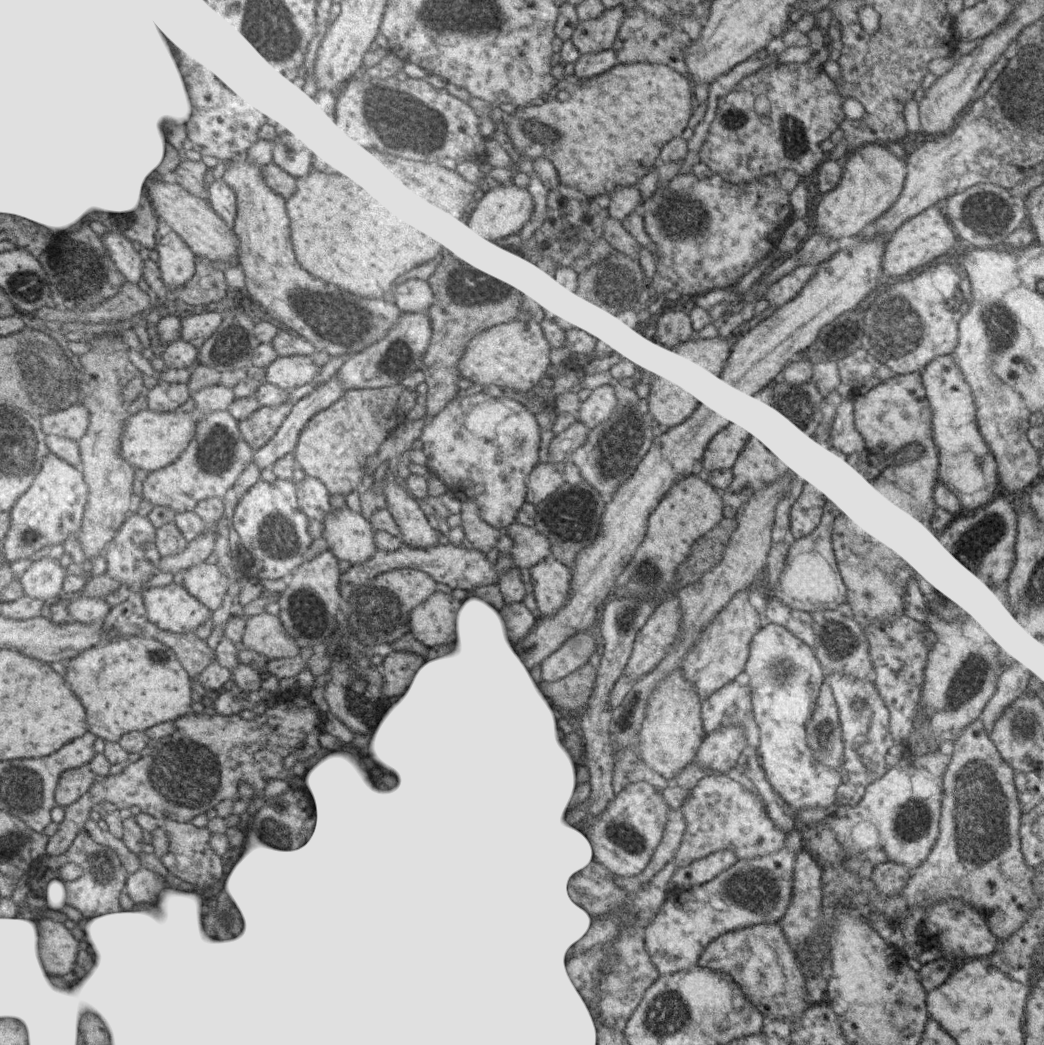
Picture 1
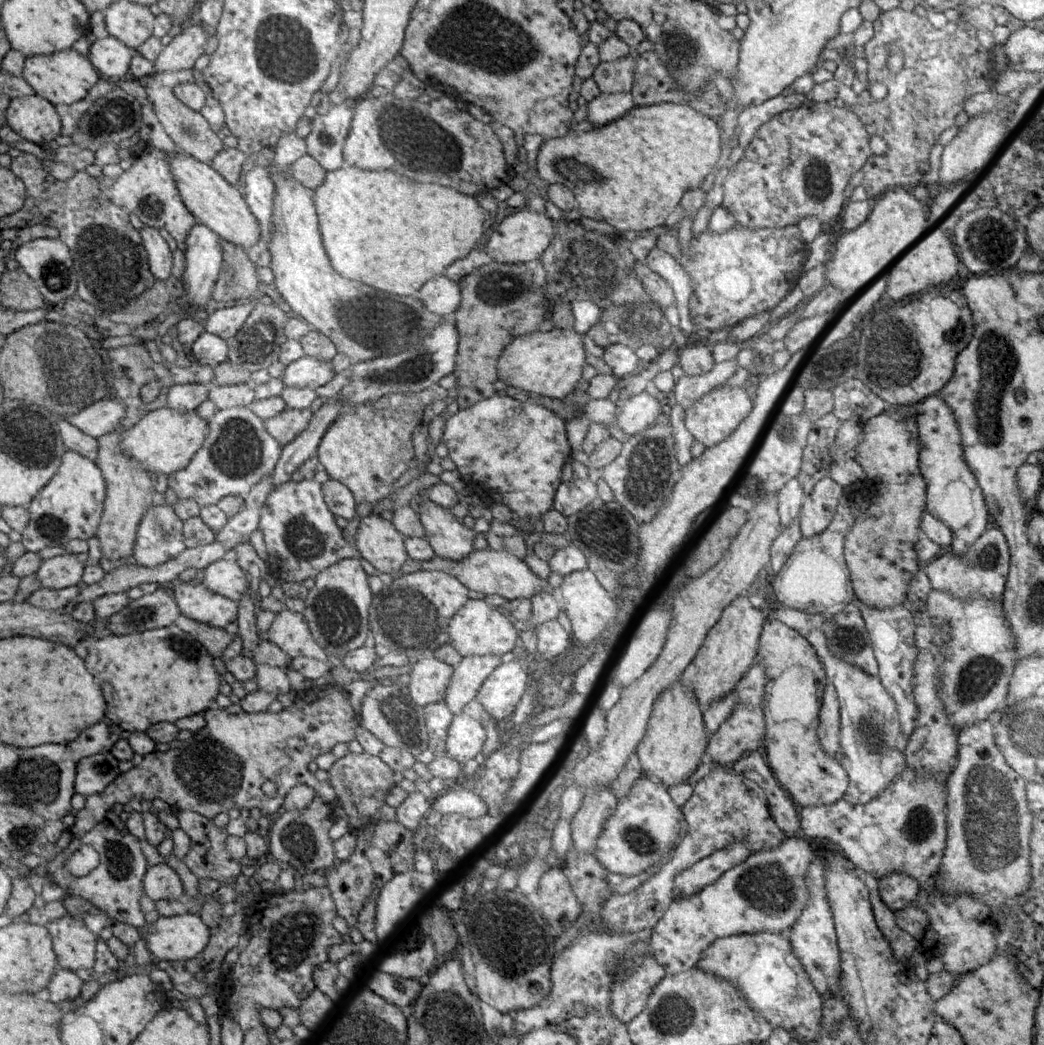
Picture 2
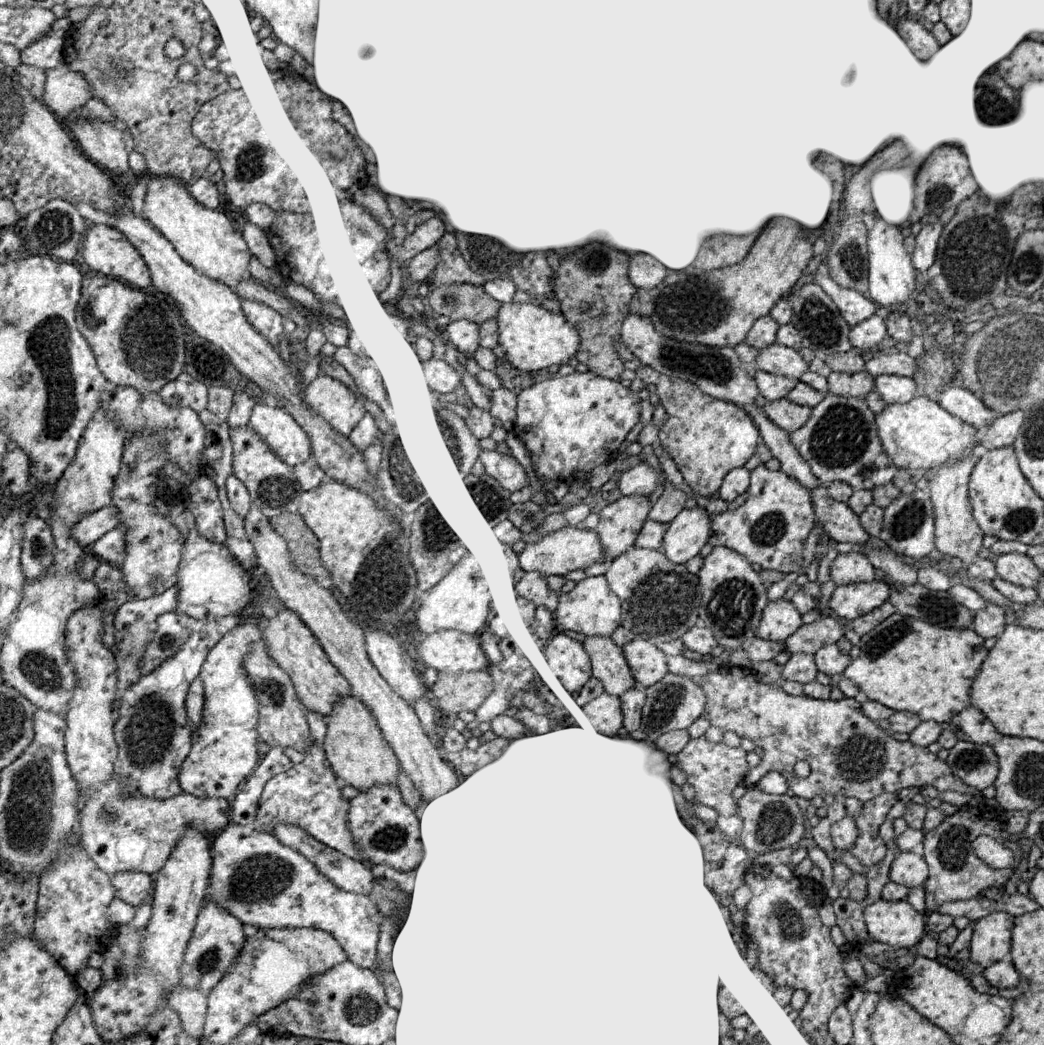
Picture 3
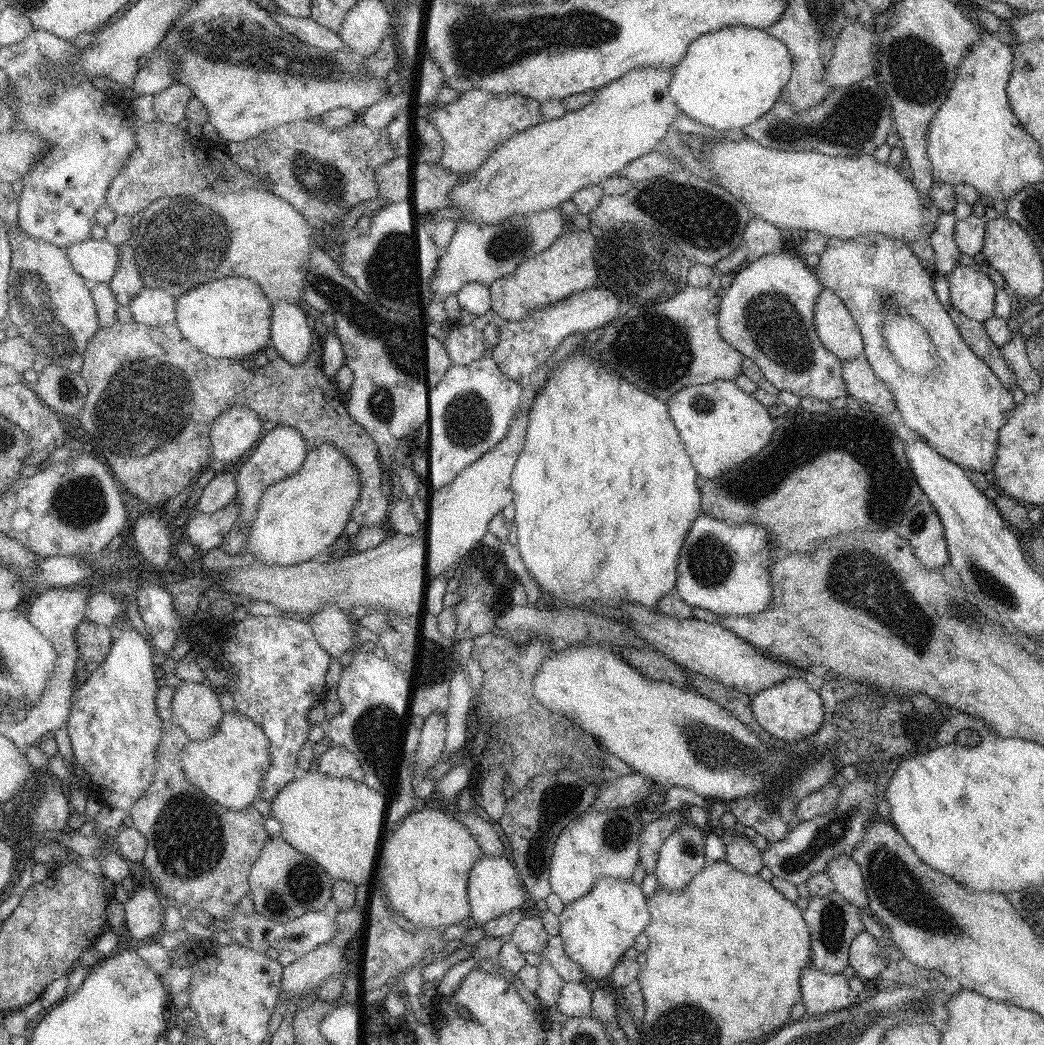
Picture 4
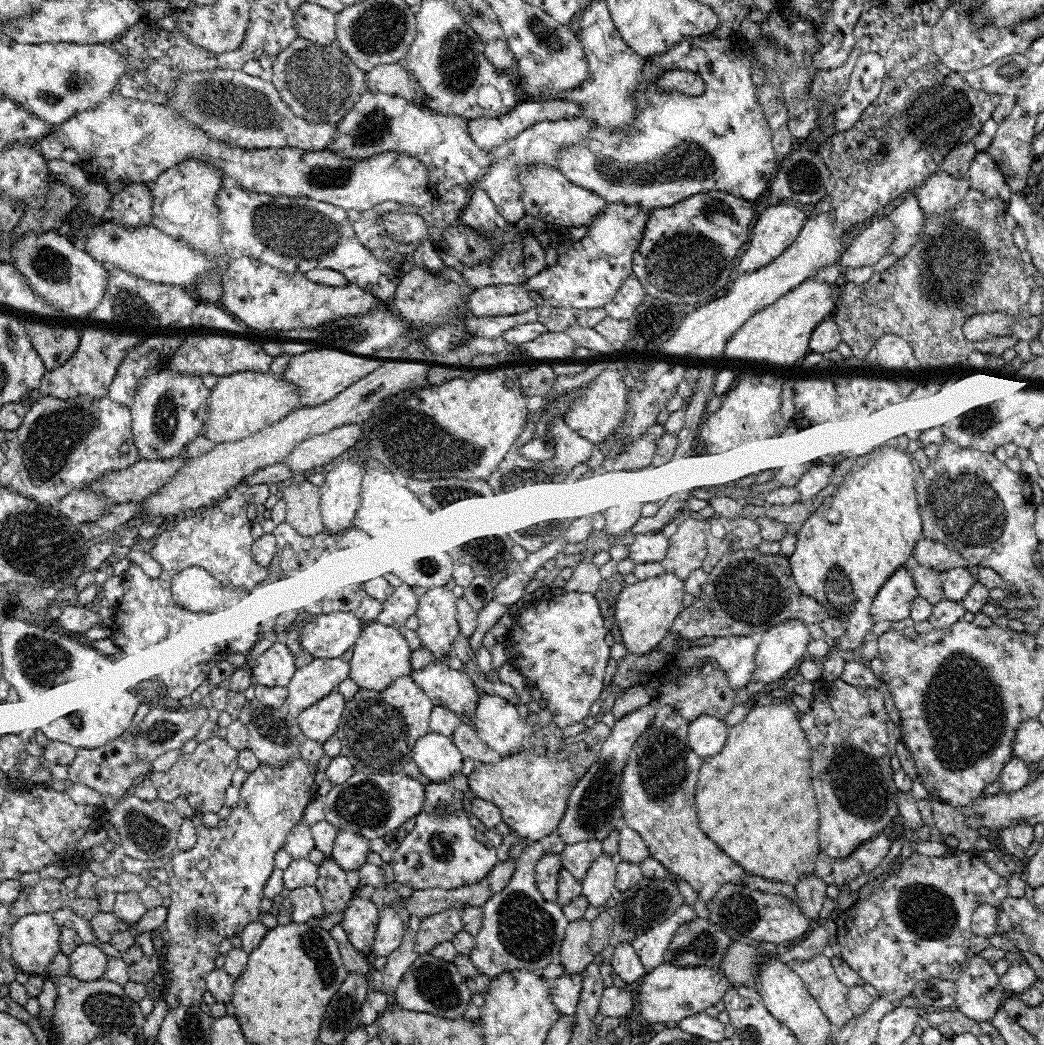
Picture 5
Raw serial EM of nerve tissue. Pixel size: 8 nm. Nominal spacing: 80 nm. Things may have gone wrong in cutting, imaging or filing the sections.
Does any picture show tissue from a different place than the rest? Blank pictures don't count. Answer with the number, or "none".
4

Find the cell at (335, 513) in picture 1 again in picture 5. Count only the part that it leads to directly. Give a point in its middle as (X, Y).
(438, 759)

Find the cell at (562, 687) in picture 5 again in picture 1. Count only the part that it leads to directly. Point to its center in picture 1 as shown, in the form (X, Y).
(483, 446)

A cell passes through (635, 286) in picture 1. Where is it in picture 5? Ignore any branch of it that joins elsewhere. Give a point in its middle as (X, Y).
(686, 549)

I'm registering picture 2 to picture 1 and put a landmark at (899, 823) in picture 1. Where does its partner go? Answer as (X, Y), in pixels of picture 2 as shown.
(907, 828)

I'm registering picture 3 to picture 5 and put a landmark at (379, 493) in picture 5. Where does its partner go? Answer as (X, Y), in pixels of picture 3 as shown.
(437, 619)

